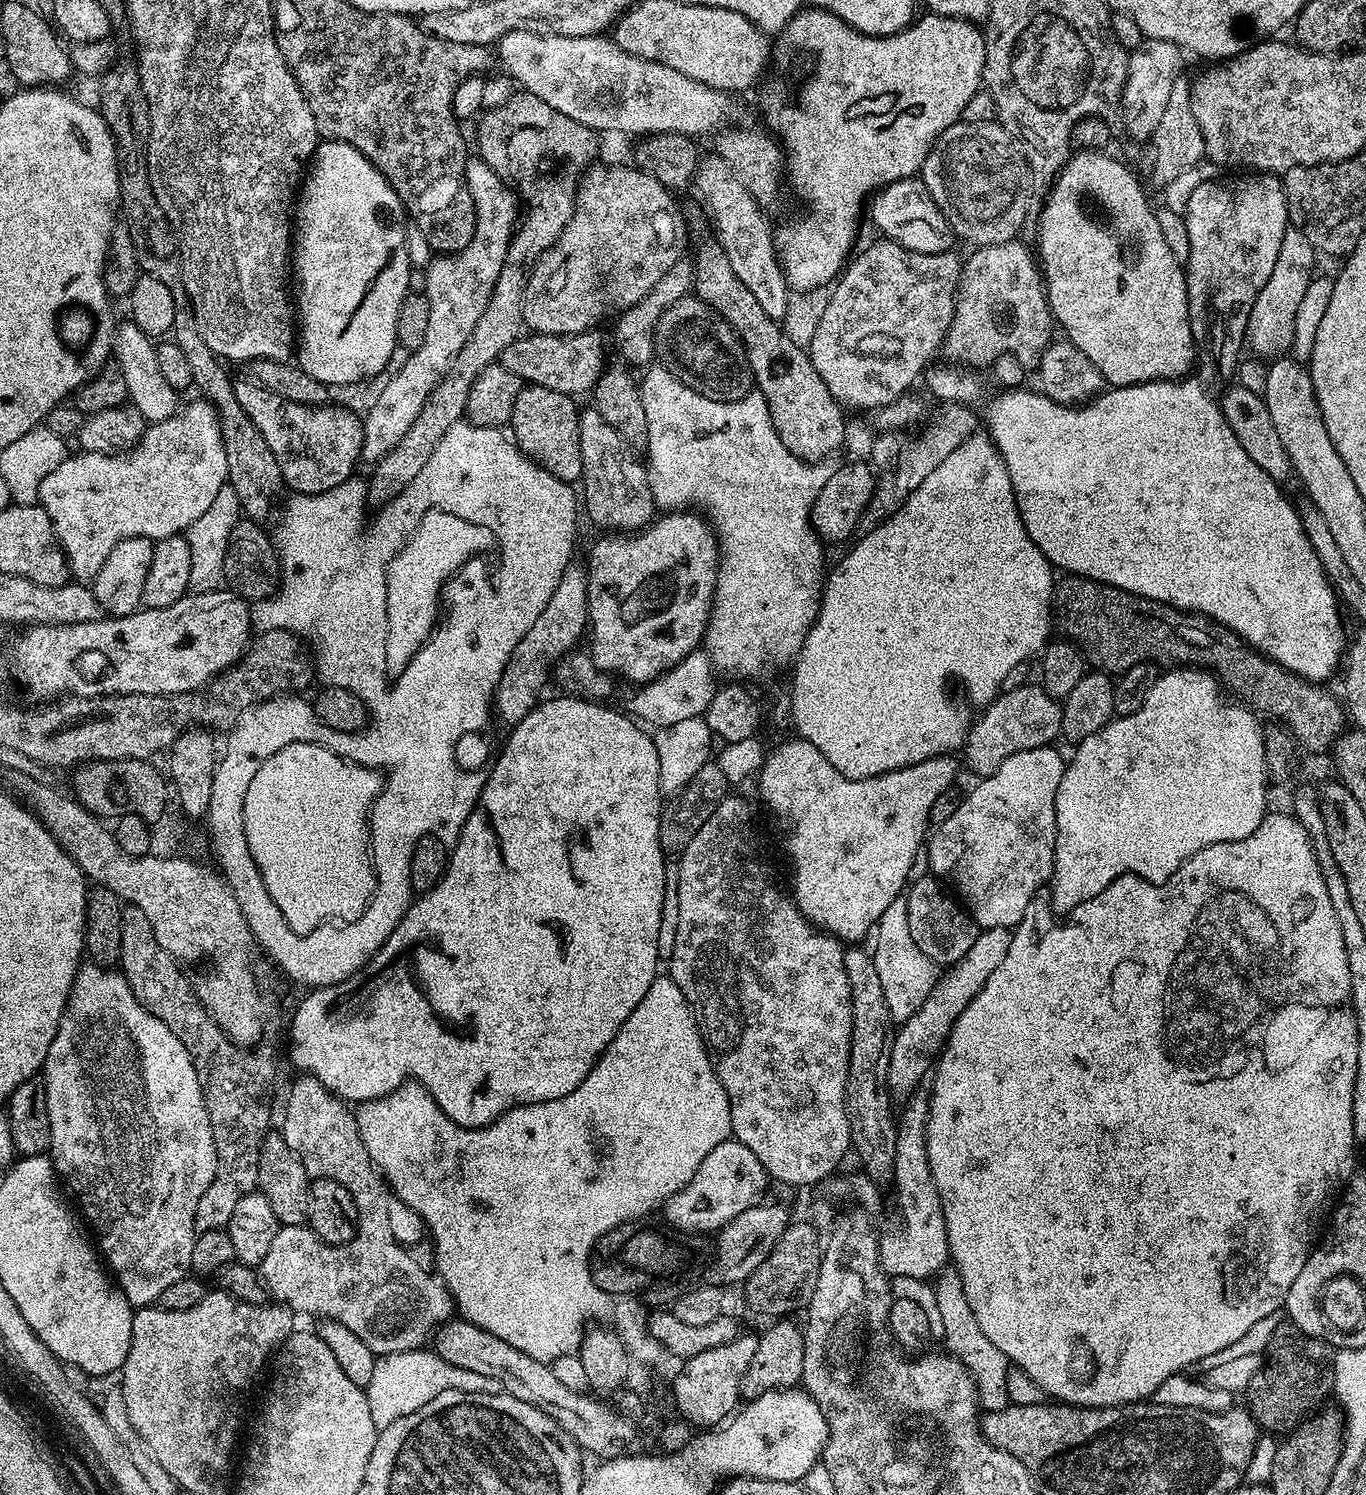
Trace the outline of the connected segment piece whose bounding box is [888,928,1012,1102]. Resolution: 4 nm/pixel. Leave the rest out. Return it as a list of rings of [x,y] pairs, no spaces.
[[[986,928],[977,931],[974,946],[958,963],[951,965],[948,972],[937,979],[930,994],[924,999],[922,1006],[909,1020],[903,1021],[895,1029],[890,1050],[890,1070],[888,1071],[888,1094],[893,1101],[907,1102],[912,1093],[925,1083],[926,1077],[933,1071],[934,1065],[948,1042],[948,1035],[956,1019],[974,1002],[976,995],[986,986],[990,974],[998,970],[998,965],[1006,958],[1010,950],[1012,932],[1006,928]]]

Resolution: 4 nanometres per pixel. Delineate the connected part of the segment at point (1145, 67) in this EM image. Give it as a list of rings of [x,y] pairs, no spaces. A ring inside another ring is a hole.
[[[1145,39],[1144,43],[1129,51],[1122,109],[1124,108],[1124,124],[1134,139],[1147,141],[1162,119],[1166,101],[1170,99],[1170,90],[1174,90],[1174,82],[1182,75],[1180,55],[1180,45],[1165,40]]]

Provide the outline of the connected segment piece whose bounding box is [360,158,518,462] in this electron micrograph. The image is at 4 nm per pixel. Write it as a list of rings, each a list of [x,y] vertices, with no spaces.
[[[479,158],[469,159],[465,163],[464,180],[468,183],[476,211],[474,238],[470,238],[470,246],[466,246],[466,250],[437,255],[429,262],[423,273],[425,276],[422,295],[430,302],[430,326],[426,326],[426,339],[423,340],[422,346],[418,346],[418,350],[407,353],[408,361],[396,373],[392,372],[389,375],[382,394],[379,394],[373,405],[367,406],[368,416],[363,417],[364,441],[360,451],[361,461],[379,462],[390,450],[394,450],[394,446],[398,446],[398,442],[402,442],[402,434],[406,434],[406,430],[410,430],[414,418],[418,418],[422,406],[426,406],[426,398],[430,398],[434,386],[438,386],[438,382],[442,382],[446,370],[450,370],[450,362],[454,362],[454,358],[458,358],[458,350],[462,350],[466,338],[470,338],[470,330],[474,330],[474,326],[478,326],[478,318],[482,318],[482,310],[502,274],[506,250],[510,246],[512,233],[515,232],[518,223],[517,197],[514,195],[513,189],[506,186],[505,181],[500,179],[495,170],[485,160]]]

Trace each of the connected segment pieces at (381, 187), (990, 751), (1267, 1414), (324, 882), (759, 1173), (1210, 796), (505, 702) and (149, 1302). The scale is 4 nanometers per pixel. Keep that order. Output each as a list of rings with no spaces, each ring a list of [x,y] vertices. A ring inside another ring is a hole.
[[[325,139],[317,143],[316,154],[307,169],[302,181],[302,195],[294,212],[294,276],[300,279],[300,300],[298,296],[298,366],[310,378],[318,382],[335,386],[335,384],[356,384],[359,380],[367,381],[383,373],[391,362],[392,355],[398,352],[396,343],[396,327],[398,326],[398,310],[402,302],[410,294],[408,283],[412,280],[414,269],[406,254],[404,245],[405,233],[391,228],[380,221],[380,208],[388,208],[397,203],[396,193],[388,185],[388,179],[370,163],[354,146],[342,143],[341,140]]]
[[[1025,682],[1019,688],[1009,688],[983,709],[980,717],[975,717],[969,727],[964,742],[962,755],[968,763],[970,771],[976,778],[994,774],[1010,754],[1022,754],[1022,750],[1047,748],[1053,743],[1055,736],[1061,735],[1062,704],[1050,694],[1046,694],[1043,686],[1036,682]]]
[[[1281,1326],[1270,1338],[1267,1351],[1263,1353],[1261,1369],[1254,1375],[1246,1389],[1246,1397],[1248,1396],[1246,1410],[1255,1418],[1257,1429],[1268,1434],[1277,1434],[1276,1432],[1287,1434],[1293,1432],[1305,1418],[1313,1415],[1325,1403],[1323,1400],[1327,1396],[1329,1399],[1333,1395],[1333,1382],[1332,1356],[1320,1338],[1308,1336],[1292,1326]]]
[[[291,744],[278,754],[274,754],[262,764],[254,774],[244,799],[244,833],[252,855],[252,863],[260,873],[260,882],[270,899],[274,902],[282,918],[290,926],[290,930],[298,936],[308,936],[315,928],[325,926],[354,924],[366,910],[370,898],[376,892],[376,875],[372,869],[372,849],[370,847],[370,817],[372,804],[380,797],[382,776],[377,769],[365,768],[345,757],[339,756],[335,750],[323,744]]]
[[[735,1138],[723,1140],[698,1166],[698,1174],[685,1188],[678,1190],[664,1201],[663,1219],[677,1232],[689,1234],[715,1234],[725,1228],[742,1210],[757,1207],[765,1199],[764,1191],[770,1185],[768,1171],[754,1158],[747,1146],[742,1146]],[[761,1199],[761,1200],[760,1200]],[[709,1232],[709,1233],[708,1233]]]
[[[1181,666],[1157,675],[1154,686],[1150,686],[1150,694],[1146,694],[1142,706],[1134,710],[1134,714],[1116,716],[1108,721],[1105,728],[1098,730],[1098,734],[1090,734],[1090,738],[1079,741],[1075,745],[1076,753],[1073,754],[1072,760],[1070,756],[1064,765],[1062,782],[1058,782],[1056,795],[1056,861],[1052,867],[1050,881],[1050,903],[1053,909],[1060,914],[1072,912],[1082,902],[1090,902],[1090,898],[1102,894],[1102,890],[1106,890],[1110,882],[1127,875],[1141,876],[1151,884],[1166,884],[1187,865],[1194,854],[1215,844],[1250,838],[1250,834],[1258,830],[1269,811],[1270,779],[1268,768],[1264,764],[1263,734],[1264,729],[1257,713],[1225,695],[1219,679],[1211,671]]]
[[[573,562],[562,574],[558,586],[554,586],[554,594],[550,594],[550,602],[534,618],[534,626],[526,630],[522,642],[512,652],[512,658],[504,668],[502,678],[496,687],[494,712],[497,717],[515,726],[530,710],[535,708],[541,699],[540,691],[544,683],[550,680],[550,673],[556,665],[577,647],[580,639],[585,639],[589,631],[588,623],[588,569],[583,563]]]
[[[91,962],[81,963],[72,989],[68,995],[68,1004],[64,1007],[62,1018],[58,1022],[58,1030],[54,1034],[54,1042],[50,1042],[50,1050],[44,1059],[42,1079],[46,1090],[46,1114],[50,1114],[50,1146],[48,1152],[57,1177],[63,1187],[76,1195],[75,1203],[80,1203],[79,1211],[84,1211],[83,1219],[92,1223],[96,1231],[95,1243],[114,1277],[115,1283],[124,1291],[124,1297],[133,1306],[152,1306],[159,1301],[162,1290],[166,1290],[178,1278],[189,1275],[194,1254],[194,1242],[197,1238],[194,1226],[194,1214],[198,1210],[198,1202],[202,1202],[202,1194],[214,1182],[216,1177],[216,1147],[214,1146],[214,1130],[210,1126],[210,1114],[206,1110],[206,1102],[202,1094],[202,1086],[198,1082],[198,1074],[194,1070],[194,1062],[182,1046],[180,1039],[154,1014],[150,1014],[128,985],[123,971],[113,970]]]

